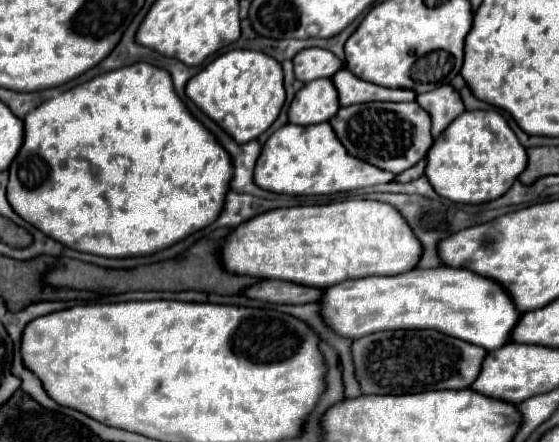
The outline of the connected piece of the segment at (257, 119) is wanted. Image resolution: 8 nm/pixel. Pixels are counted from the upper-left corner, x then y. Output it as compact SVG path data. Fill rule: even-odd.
M233 49L219 55L201 73L197 73L187 83L185 93L237 143L247 143L257 139L263 131L271 127L285 103L283 69L279 61L275 61L267 53Z

